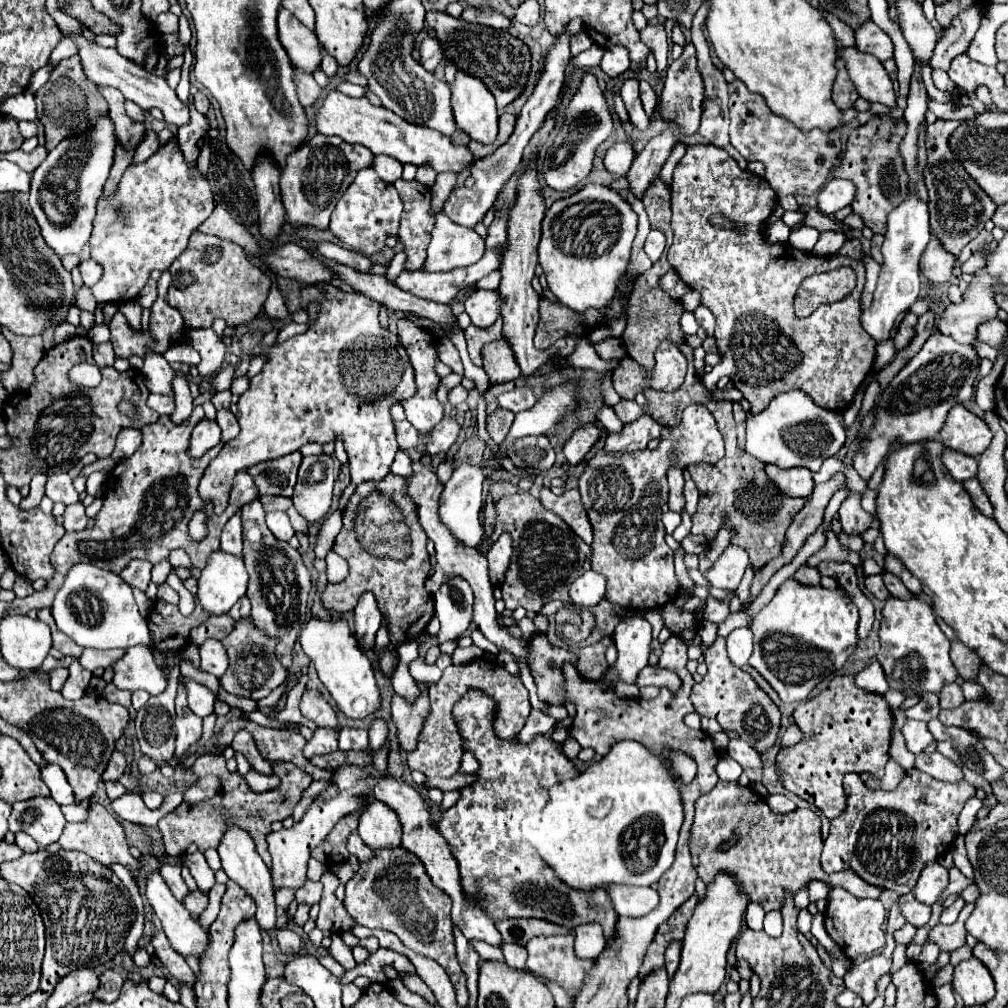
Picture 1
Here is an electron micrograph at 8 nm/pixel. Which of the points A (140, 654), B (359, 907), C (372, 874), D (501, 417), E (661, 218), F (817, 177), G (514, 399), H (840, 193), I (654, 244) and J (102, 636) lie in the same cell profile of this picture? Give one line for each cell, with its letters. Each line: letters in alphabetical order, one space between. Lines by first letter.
A
B C
D
E
F
G
H
I
J

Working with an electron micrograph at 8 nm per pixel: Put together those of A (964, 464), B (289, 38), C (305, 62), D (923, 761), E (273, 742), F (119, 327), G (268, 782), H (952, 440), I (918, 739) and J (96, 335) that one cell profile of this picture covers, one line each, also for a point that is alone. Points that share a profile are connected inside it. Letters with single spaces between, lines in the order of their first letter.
A
B C
D
E
F
G
H
I
J

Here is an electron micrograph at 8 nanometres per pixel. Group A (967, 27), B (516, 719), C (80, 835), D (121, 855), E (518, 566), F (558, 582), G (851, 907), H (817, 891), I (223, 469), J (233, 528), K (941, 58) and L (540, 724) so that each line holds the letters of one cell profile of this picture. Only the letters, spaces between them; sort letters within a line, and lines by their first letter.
A K
B
C D
E F
G
H
I
J
L

